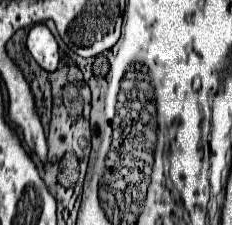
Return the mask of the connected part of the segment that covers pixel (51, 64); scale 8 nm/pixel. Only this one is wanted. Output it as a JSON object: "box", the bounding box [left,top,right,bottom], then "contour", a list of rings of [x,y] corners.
{"box":[28,25,60,71],"contour":[[[34,25],[28,33],[28,51],[36,63],[46,71],[56,71],[60,65],[60,47],[46,25]]]}

